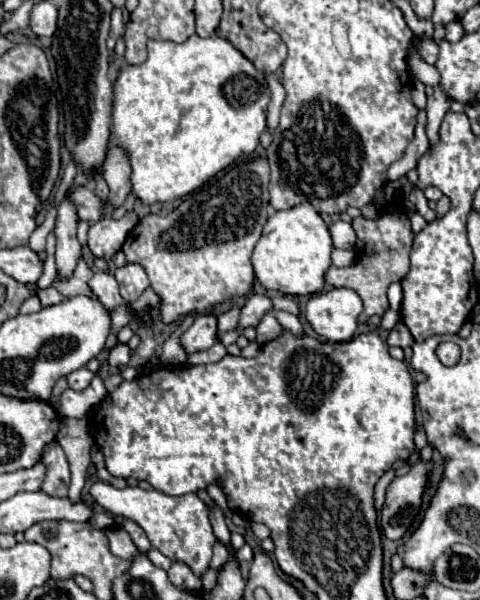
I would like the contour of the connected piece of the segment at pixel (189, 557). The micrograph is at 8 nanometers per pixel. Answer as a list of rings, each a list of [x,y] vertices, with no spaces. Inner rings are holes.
[[[95,481],[89,493],[97,505],[107,509],[115,517],[131,519],[139,527],[143,527],[151,545],[159,549],[163,555],[167,555],[173,561],[183,561],[197,577],[205,575],[217,539],[209,523],[209,509],[195,493],[187,493],[181,497],[167,497],[165,493],[159,493],[155,489],[153,491],[145,491],[141,487],[117,489],[103,481]]]

